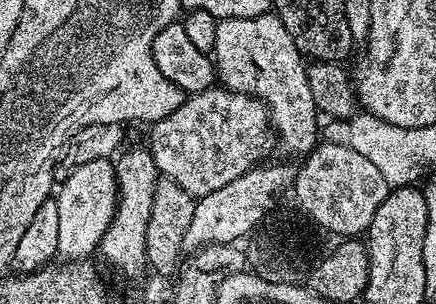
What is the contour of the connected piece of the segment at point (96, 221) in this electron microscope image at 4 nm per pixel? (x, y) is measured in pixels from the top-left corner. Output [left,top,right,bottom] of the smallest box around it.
[54,158,118,260]

